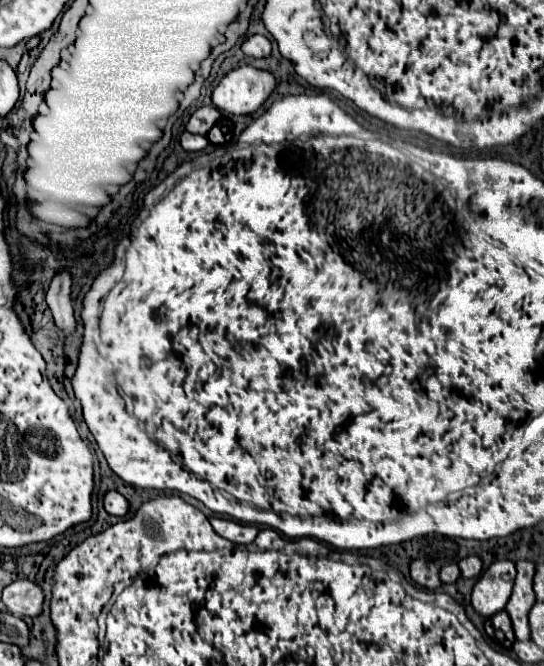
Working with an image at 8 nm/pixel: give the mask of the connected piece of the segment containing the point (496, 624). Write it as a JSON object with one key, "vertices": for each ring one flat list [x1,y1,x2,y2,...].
{"vertices":[[505,610,497,613,484,624,484,630,491,638,494,638,494,633,497,629,503,631,505,634,506,639,503,646,511,649,513,643,516,641,516,637,513,632,511,620]]}

